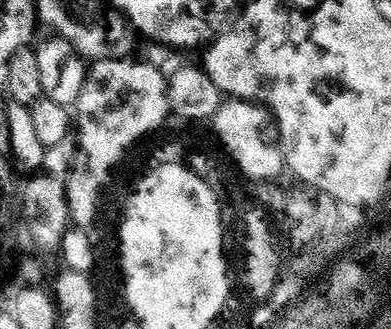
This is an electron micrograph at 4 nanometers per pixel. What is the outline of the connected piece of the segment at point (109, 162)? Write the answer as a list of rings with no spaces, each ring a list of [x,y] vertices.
[[[106,58],[94,60],[87,65],[82,90],[74,105],[74,139],[76,141],[76,158],[66,178],[66,202],[68,218],[75,227],[87,229],[88,224],[96,220],[96,207],[100,204],[100,191],[104,183],[112,176],[116,163],[124,156],[124,151],[131,144],[136,144],[147,132],[152,132],[164,119],[169,119],[168,81],[154,65],[146,59]]]

